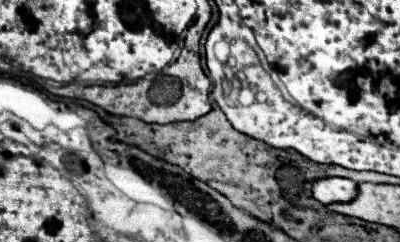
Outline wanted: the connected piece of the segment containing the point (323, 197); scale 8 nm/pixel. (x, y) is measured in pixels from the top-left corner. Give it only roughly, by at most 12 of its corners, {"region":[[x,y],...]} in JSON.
{"region":[[323,178],[313,184],[321,204],[349,202],[357,184],[347,178]]}

